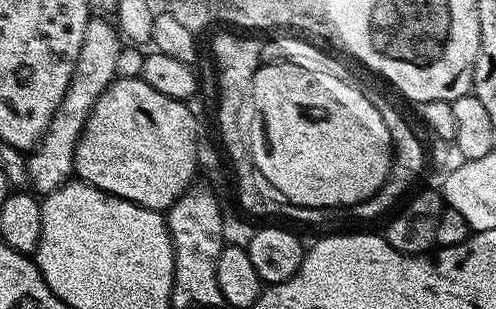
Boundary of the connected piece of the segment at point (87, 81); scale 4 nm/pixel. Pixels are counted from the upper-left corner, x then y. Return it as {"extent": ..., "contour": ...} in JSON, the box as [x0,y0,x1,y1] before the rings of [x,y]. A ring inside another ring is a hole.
{"extent":[27,16,123,194],"contour":[[[90,16],[87,31],[83,31],[83,47],[79,47],[79,59],[75,59],[75,71],[71,71],[71,83],[47,131],[41,141],[27,157],[27,177],[38,194],[53,193],[74,176],[73,156],[77,150],[77,140],[81,138],[83,127],[103,91],[117,77],[115,66],[119,51],[123,48],[123,38],[116,24],[108,16]]]}

